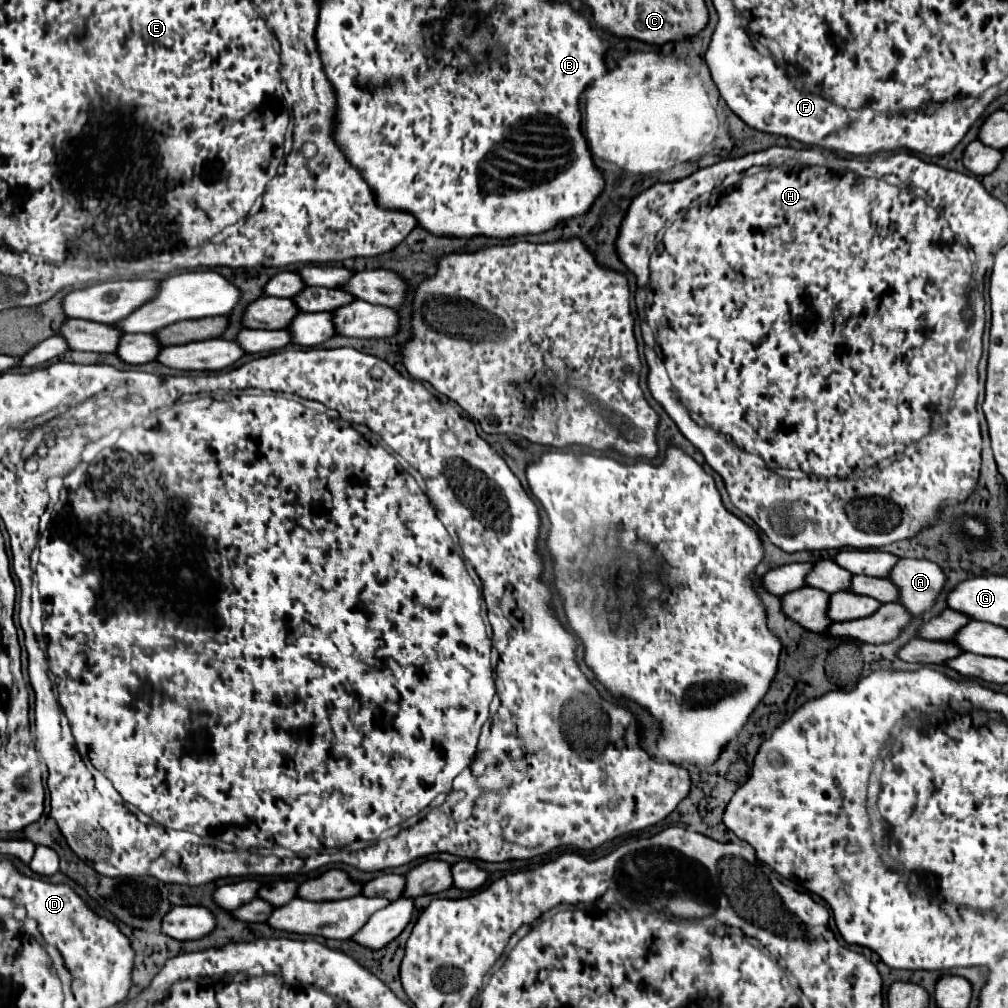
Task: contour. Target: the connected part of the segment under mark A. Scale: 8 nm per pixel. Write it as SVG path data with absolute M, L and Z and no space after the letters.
M900 559L890 579L900 587L900 603L912 615L930 611L948 581L944 569L928 559Z

